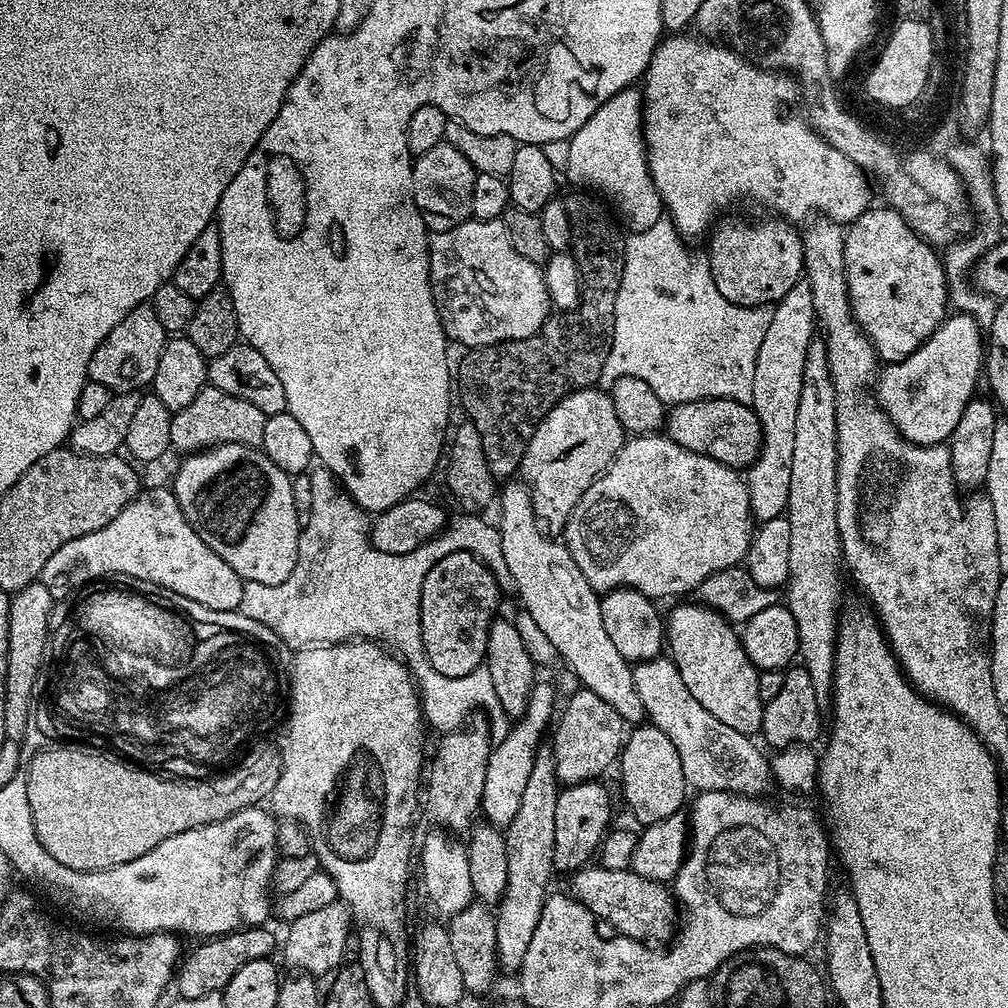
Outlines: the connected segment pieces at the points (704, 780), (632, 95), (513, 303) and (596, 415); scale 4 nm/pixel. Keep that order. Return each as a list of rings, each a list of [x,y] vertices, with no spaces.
[[[657,658],[637,663],[632,668],[634,686],[650,723],[670,738],[678,759],[682,761],[682,774],[689,785],[700,792],[732,792],[735,796],[765,795],[768,784],[773,783],[769,757],[756,749],[756,740],[738,730],[718,722],[682,682],[682,674],[668,658]]]
[[[629,86],[622,89],[618,94],[611,96],[602,106],[598,106],[598,110],[594,110],[594,114],[590,119],[568,140],[570,158],[566,169],[566,176],[569,176],[576,183],[573,185],[599,194],[611,205],[614,212],[614,207],[616,207],[617,213],[615,212],[615,215],[618,217],[618,220],[618,215],[620,215],[621,221],[619,220],[619,223],[625,229],[628,227],[627,231],[629,233],[650,230],[650,226],[654,226],[654,222],[662,219],[660,195],[654,186],[652,175],[648,169],[648,153],[644,151],[643,126],[644,97],[639,87]]]
[[[469,218],[450,230],[431,233],[428,238],[428,284],[432,288],[432,298],[436,303],[440,324],[444,327],[444,335],[448,337],[449,341],[456,343],[457,340],[458,343],[464,344],[465,349],[481,348],[487,344],[501,344],[503,340],[530,338],[530,334],[537,332],[550,315],[550,301],[544,281],[544,269],[541,265],[530,262],[530,258],[522,258],[522,254],[518,254],[518,250],[514,250],[514,246],[510,246],[503,219],[473,220]]]
[[[596,386],[579,388],[578,391],[561,398],[544,415],[543,422],[534,430],[526,446],[526,454],[520,463],[519,479],[528,489],[537,521],[549,533],[563,533],[564,524],[570,518],[574,506],[578,506],[582,494],[586,494],[586,490],[590,490],[595,480],[612,465],[612,459],[619,454],[626,439],[626,433],[623,426],[619,424],[618,415],[614,412],[614,404],[609,393],[604,390],[599,392],[598,389],[599,387]]]

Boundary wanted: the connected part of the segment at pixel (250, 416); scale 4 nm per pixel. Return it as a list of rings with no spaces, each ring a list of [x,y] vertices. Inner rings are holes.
[[[205,386],[198,398],[190,402],[190,406],[172,414],[170,442],[172,448],[180,451],[180,454],[202,452],[218,444],[259,446],[267,421],[268,417],[262,414],[262,410],[258,410],[258,406],[242,398],[234,398],[234,394],[226,394],[226,390]]]

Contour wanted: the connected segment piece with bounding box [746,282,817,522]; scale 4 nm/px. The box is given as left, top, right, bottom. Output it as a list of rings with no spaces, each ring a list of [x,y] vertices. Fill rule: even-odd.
[[[801,282],[795,284],[782,299],[776,301],[772,308],[770,326],[766,330],[766,338],[762,338],[762,346],[758,346],[758,358],[754,362],[754,390],[752,391],[750,407],[756,412],[756,417],[760,423],[760,452],[756,455],[756,459],[753,460],[746,469],[746,483],[748,487],[749,504],[751,506],[751,515],[760,522],[769,520],[775,516],[785,515],[788,506],[788,495],[790,494],[790,462],[794,458],[794,420],[798,418],[798,400],[802,394],[802,374],[806,370],[806,350],[813,342],[814,333],[812,333],[812,324],[814,326],[816,321],[816,307],[814,306],[812,291],[808,288],[807,283]]]

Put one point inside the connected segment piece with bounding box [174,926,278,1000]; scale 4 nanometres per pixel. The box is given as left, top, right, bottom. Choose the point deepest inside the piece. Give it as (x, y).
(208, 969)

